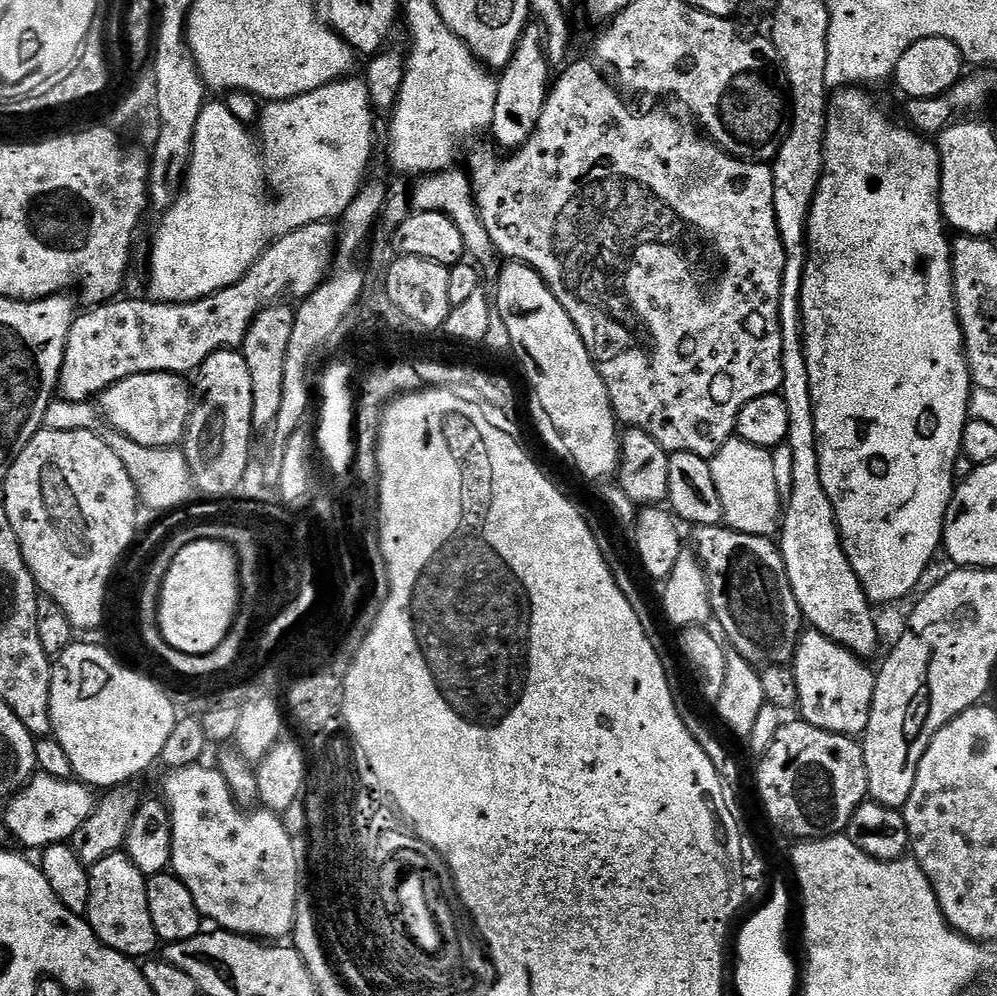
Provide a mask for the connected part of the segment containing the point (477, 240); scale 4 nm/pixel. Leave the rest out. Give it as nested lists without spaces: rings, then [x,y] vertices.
[[[449,170],[439,174],[428,174],[415,181],[416,189],[412,192],[412,208],[417,212],[437,212],[446,214],[460,230],[464,238],[465,253],[474,261],[477,268],[489,281],[496,281],[500,277],[502,267],[501,257],[498,255],[494,242],[490,238],[490,230],[480,221],[480,211],[476,205],[476,198],[472,195],[472,182],[467,171]]]

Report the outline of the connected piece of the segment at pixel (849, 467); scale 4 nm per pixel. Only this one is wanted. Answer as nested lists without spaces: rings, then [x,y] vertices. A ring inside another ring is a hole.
[[[849,86],[839,89],[828,101],[828,133],[824,136],[824,173],[820,177],[820,184],[816,187],[816,193],[812,199],[812,215],[808,218],[808,261],[804,267],[804,281],[800,291],[800,318],[804,326],[804,353],[806,354],[806,366],[810,370],[810,394],[814,406],[814,426],[816,427],[816,453],[818,454],[818,466],[822,474],[822,486],[834,506],[836,525],[840,528],[840,544],[844,548],[846,558],[858,574],[860,584],[864,593],[868,595],[873,605],[892,604],[903,596],[908,596],[920,584],[928,563],[939,553],[944,538],[944,519],[948,513],[948,507],[952,501],[954,491],[954,462],[962,454],[964,446],[964,431],[969,422],[968,403],[972,397],[973,382],[972,375],[968,369],[968,355],[964,352],[964,331],[960,325],[960,319],[956,313],[956,291],[952,285],[952,245],[950,243],[950,232],[946,227],[944,212],[940,209],[940,149],[935,143],[932,144],[927,135],[921,134],[903,123],[895,124],[888,120],[884,112],[876,105],[876,100],[871,96],[871,91],[860,86]]]

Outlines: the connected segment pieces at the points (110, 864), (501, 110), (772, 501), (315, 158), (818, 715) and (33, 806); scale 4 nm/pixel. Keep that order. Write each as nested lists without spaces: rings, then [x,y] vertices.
[[[123,851],[102,858],[90,868],[90,902],[86,919],[94,934],[107,948],[129,958],[148,958],[158,948],[154,922],[150,922],[150,902],[146,902],[147,879]]]
[[[535,22],[529,23],[520,36],[511,60],[498,76],[498,102],[494,106],[490,135],[497,140],[495,143],[501,149],[518,150],[530,138],[530,134],[534,134],[542,118],[544,103],[548,100],[550,91],[548,71],[550,65],[544,49],[544,29]]]
[[[733,438],[727,440],[710,460],[714,486],[724,511],[723,523],[736,532],[755,536],[777,535],[782,519],[782,501],[774,480],[774,462],[769,449]]]
[[[360,78],[352,79],[335,80],[333,84],[327,84],[318,90],[310,90],[310,94],[302,94],[292,100],[273,100],[265,103],[258,121],[260,148],[264,151],[261,156],[252,152],[252,140],[248,137],[249,125],[243,124],[238,118],[234,118],[234,114],[230,114],[227,103],[205,103],[204,108],[198,114],[198,122],[194,126],[192,156],[188,159],[188,170],[180,189],[180,195],[161,215],[164,217],[161,218],[160,225],[156,228],[156,237],[152,240],[152,269],[148,272],[147,292],[151,299],[161,304],[193,304],[195,300],[206,298],[226,286],[234,286],[234,282],[238,282],[256,265],[257,258],[275,240],[281,240],[286,234],[290,234],[302,226],[332,222],[343,216],[346,206],[350,206],[350,202],[364,187],[366,177],[369,175],[369,173],[367,174],[368,167],[372,164],[372,115],[374,115],[374,109],[368,97],[367,83]]]
[[[808,630],[800,637],[800,645],[796,647],[794,671],[798,682],[798,712],[810,726],[821,728],[834,734],[842,734],[853,738],[863,737],[866,726],[870,722],[870,706],[874,698],[876,672],[868,669],[863,659],[855,656],[850,650],[838,646],[821,632]]]
[[[37,774],[3,805],[2,822],[8,828],[13,841],[25,844],[28,848],[43,850],[52,844],[71,841],[72,836],[90,818],[96,808],[97,797],[91,787],[75,779],[55,780],[43,774]]]

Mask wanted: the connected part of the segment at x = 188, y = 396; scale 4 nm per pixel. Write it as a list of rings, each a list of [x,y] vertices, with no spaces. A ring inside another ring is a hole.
[[[147,372],[134,374],[117,384],[111,384],[98,397],[98,412],[108,419],[107,427],[113,432],[120,432],[126,438],[138,442],[143,448],[176,448],[184,439],[188,428],[188,415],[192,409],[192,388],[183,375],[175,372]]]

